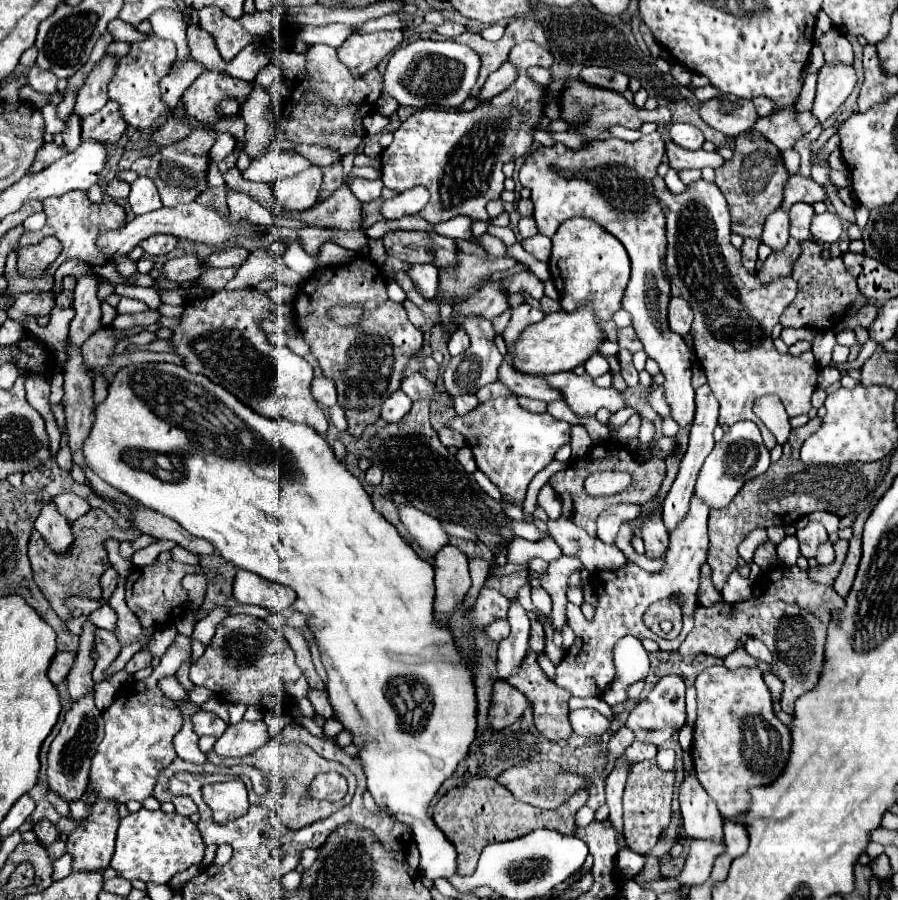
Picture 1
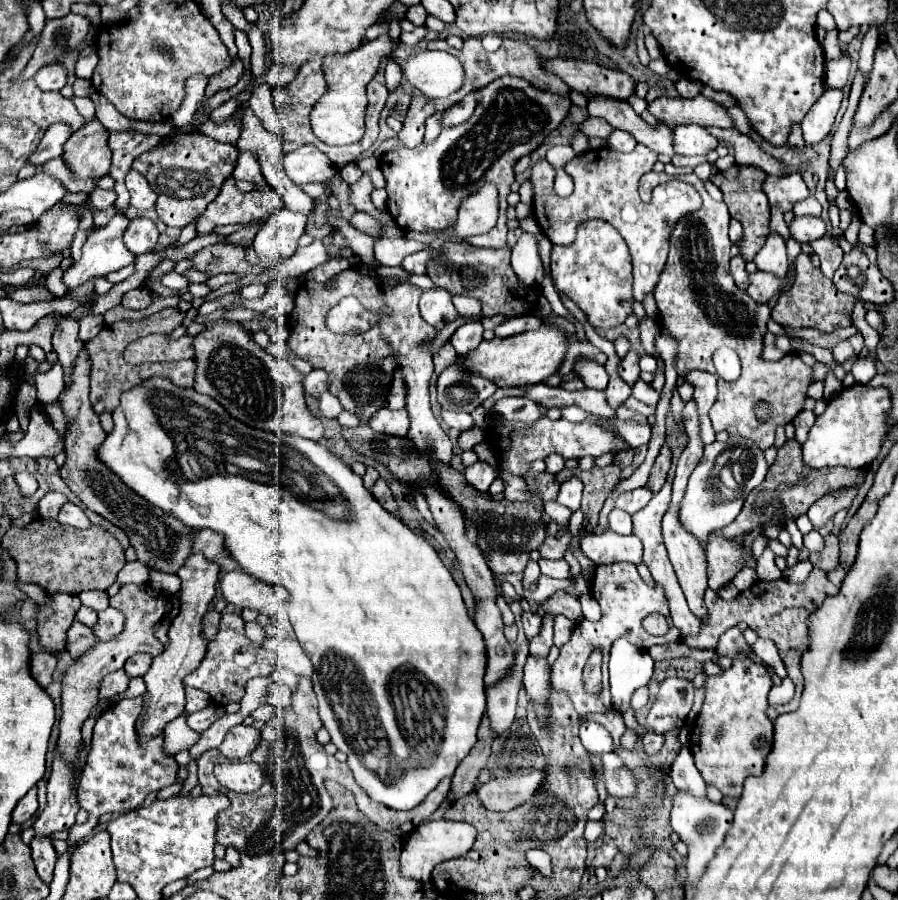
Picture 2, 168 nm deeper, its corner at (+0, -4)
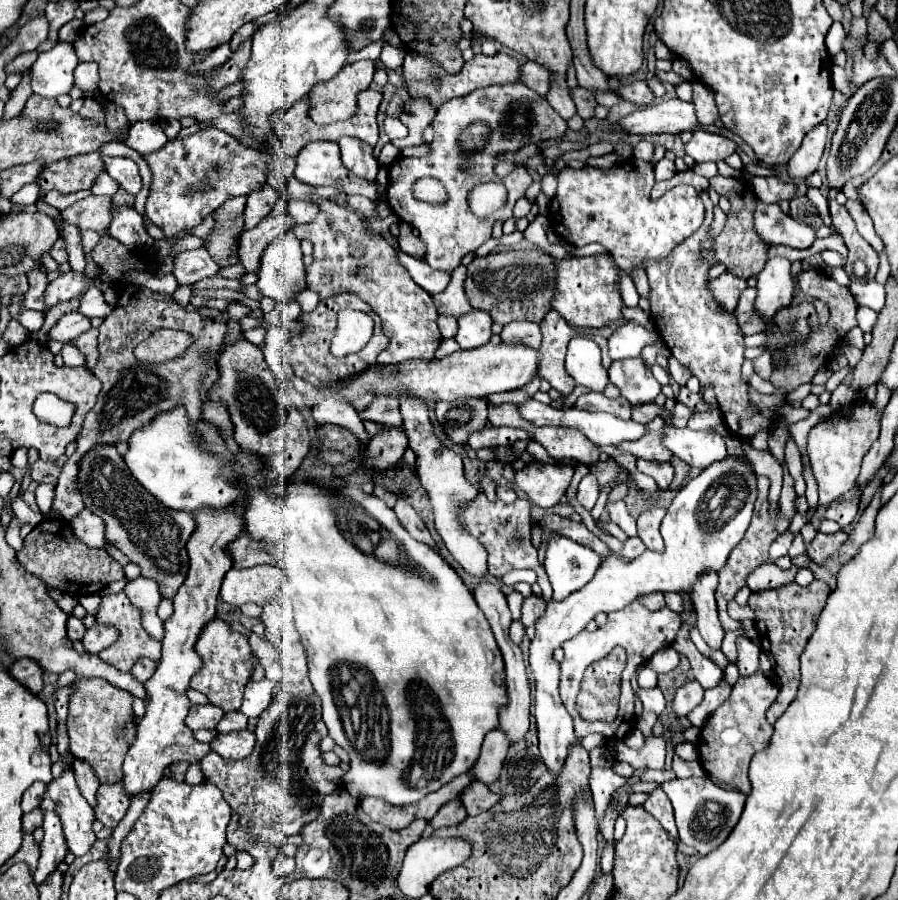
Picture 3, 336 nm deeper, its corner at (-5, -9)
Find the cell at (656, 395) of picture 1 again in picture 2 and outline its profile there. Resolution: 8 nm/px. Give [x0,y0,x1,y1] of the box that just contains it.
[632,379,660,405]

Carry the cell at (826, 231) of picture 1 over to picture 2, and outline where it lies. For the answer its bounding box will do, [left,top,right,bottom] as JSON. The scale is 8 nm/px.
[788,217,826,243]

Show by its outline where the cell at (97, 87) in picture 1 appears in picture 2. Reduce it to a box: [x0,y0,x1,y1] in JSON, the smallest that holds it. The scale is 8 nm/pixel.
[28,125,70,165]

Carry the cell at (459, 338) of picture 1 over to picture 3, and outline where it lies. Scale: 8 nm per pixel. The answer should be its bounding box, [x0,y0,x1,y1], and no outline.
[457,310,491,350]

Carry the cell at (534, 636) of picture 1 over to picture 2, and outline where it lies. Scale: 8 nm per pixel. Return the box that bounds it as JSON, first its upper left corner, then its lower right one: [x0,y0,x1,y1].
[522,611,542,639]

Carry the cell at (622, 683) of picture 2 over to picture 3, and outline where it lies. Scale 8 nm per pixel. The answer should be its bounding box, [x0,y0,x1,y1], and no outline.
[637,664,657,688]

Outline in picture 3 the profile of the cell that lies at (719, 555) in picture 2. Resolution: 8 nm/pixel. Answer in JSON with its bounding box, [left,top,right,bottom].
[717,476,789,632]

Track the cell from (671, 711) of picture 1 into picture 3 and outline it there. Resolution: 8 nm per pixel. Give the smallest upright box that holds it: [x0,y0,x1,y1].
[671,680,703,718]

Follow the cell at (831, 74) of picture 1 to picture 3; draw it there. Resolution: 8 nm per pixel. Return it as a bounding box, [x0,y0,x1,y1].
[789,122,829,178]

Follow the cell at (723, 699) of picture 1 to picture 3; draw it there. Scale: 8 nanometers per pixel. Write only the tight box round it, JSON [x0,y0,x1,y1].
[697,674,779,794]

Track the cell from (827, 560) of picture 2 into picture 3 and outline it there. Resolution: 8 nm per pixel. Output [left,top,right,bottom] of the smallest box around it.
[807,532,847,564]

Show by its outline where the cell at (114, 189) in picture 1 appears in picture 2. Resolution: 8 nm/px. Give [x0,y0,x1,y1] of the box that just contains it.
[90,189,116,209]

